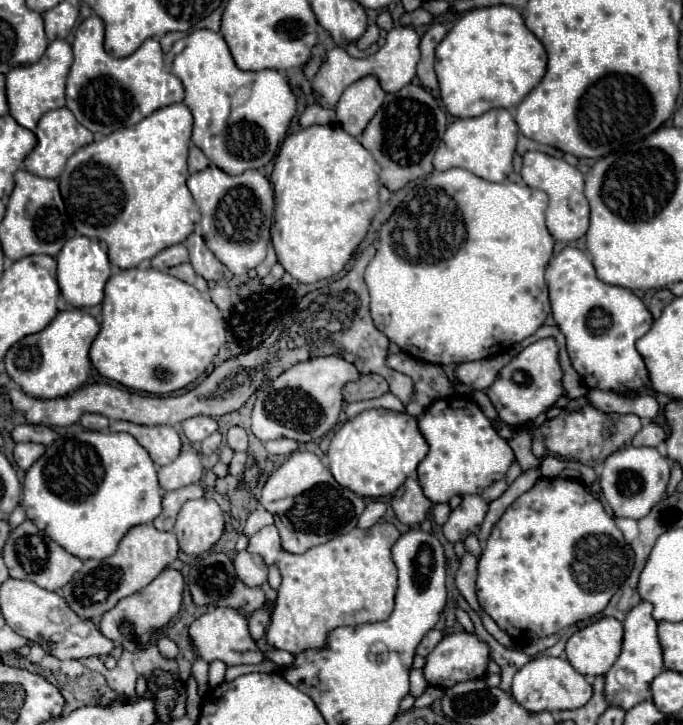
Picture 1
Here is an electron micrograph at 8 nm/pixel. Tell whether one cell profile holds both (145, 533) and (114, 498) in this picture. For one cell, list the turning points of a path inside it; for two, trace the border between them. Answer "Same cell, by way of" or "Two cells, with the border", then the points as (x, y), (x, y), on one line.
Two cells, with the border (83, 561), (108, 558), (109, 555), (116, 552), (120, 540), (130, 528), (140, 524), (153, 523)

